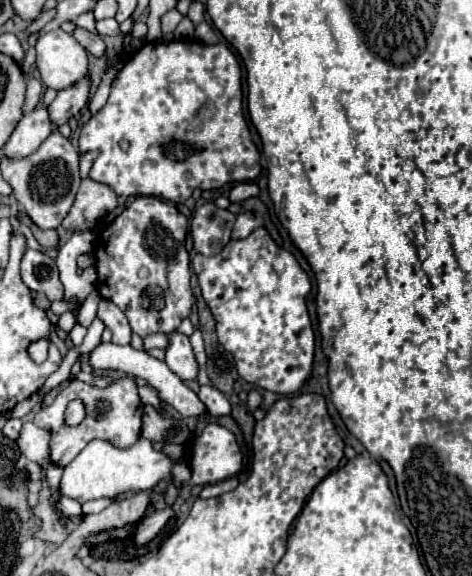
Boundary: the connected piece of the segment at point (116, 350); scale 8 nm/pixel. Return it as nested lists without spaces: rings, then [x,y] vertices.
[[[99,343],[91,353],[89,353],[89,363],[95,371],[103,371],[103,369],[117,369],[123,371],[131,377],[141,377],[145,379],[151,387],[159,389],[159,395],[165,403],[169,403],[175,411],[179,411],[181,415],[203,415],[207,411],[207,407],[201,403],[201,399],[197,397],[195,391],[191,391],[169,367],[165,361],[159,361],[155,357],[151,357],[147,351],[137,351],[131,345],[115,345],[115,343]]]

